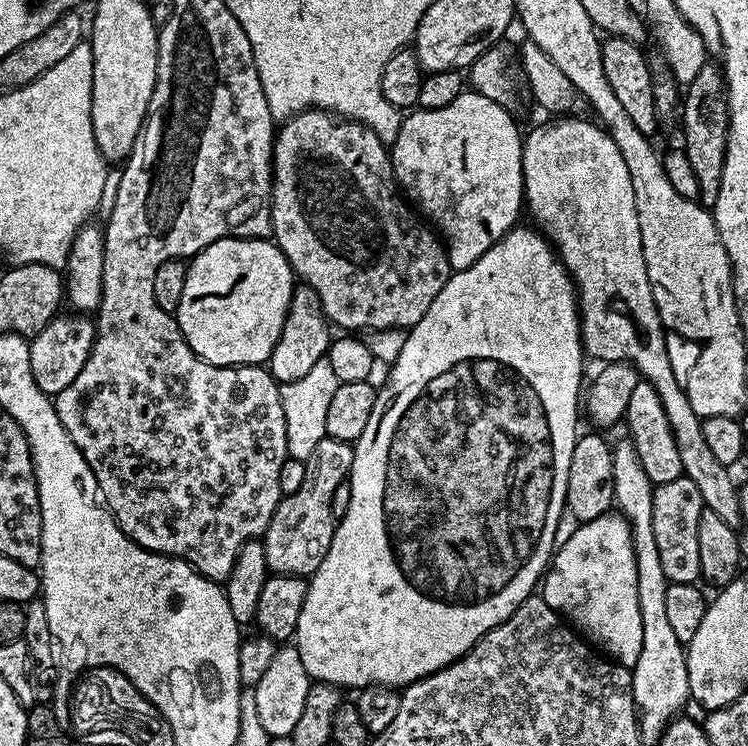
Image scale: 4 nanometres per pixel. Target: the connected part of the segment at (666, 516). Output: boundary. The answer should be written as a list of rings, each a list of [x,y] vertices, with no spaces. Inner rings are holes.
[[[686,475],[674,478],[674,482],[662,482],[652,490],[654,502],[654,538],[658,542],[658,559],[669,584],[695,584],[700,580],[702,566],[698,551],[698,518],[704,513],[702,493]]]

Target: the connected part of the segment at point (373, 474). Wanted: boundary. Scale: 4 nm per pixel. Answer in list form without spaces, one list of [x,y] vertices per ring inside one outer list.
[[[517,226],[504,235],[497,244],[490,246],[490,250],[486,250],[486,254],[482,254],[482,258],[478,258],[478,262],[474,262],[474,266],[470,266],[461,272],[452,272],[446,286],[442,286],[438,298],[434,298],[434,302],[430,302],[430,310],[426,310],[426,314],[413,328],[407,329],[408,337],[404,347],[402,347],[402,352],[398,354],[397,360],[387,369],[388,381],[384,385],[382,383],[379,385],[374,410],[370,413],[370,422],[366,422],[366,430],[362,430],[360,437],[354,441],[352,450],[354,462],[352,463],[350,479],[347,481],[350,486],[350,506],[346,506],[346,514],[337,523],[334,538],[330,542],[330,550],[326,550],[326,558],[322,558],[322,566],[318,566],[318,570],[308,580],[306,602],[302,602],[302,615],[298,617],[294,646],[298,650],[298,654],[302,654],[302,666],[306,666],[306,674],[313,681],[321,680],[327,684],[335,684],[341,690],[349,690],[348,688],[359,690],[371,684],[381,684],[387,688],[397,690],[403,689],[405,686],[413,684],[414,681],[421,680],[423,676],[429,676],[432,672],[442,670],[447,664],[452,664],[461,656],[465,656],[485,634],[490,630],[494,630],[502,622],[506,622],[506,618],[510,618],[510,614],[514,614],[514,610],[518,610],[518,606],[522,601],[533,595],[541,583],[542,577],[554,555],[554,530],[558,530],[558,518],[566,510],[564,502],[566,498],[566,478],[570,478],[570,454],[574,454],[574,442],[578,435],[576,411],[579,408],[581,411],[582,408],[582,384],[580,388],[580,379],[584,376],[586,353],[581,340],[577,286],[568,269],[564,267],[560,257],[554,251],[553,245],[539,231],[537,232],[532,228]]]

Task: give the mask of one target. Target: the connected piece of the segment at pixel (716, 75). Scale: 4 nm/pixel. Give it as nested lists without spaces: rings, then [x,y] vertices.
[[[709,62],[698,70],[698,78],[694,78],[683,93],[679,116],[684,123],[682,147],[686,158],[690,158],[694,178],[698,178],[699,203],[711,206],[718,198],[718,186],[722,186],[722,166],[728,141],[728,90],[724,87],[724,73],[719,64]]]

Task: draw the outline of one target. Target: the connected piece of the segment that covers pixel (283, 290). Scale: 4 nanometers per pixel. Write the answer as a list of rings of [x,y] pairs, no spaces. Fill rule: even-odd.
[[[227,236],[191,257],[187,266],[186,287],[182,290],[182,302],[178,302],[178,310],[174,315],[194,354],[223,368],[267,365],[274,346],[278,346],[278,334],[282,334],[294,287],[292,267],[280,247],[268,238]]]

